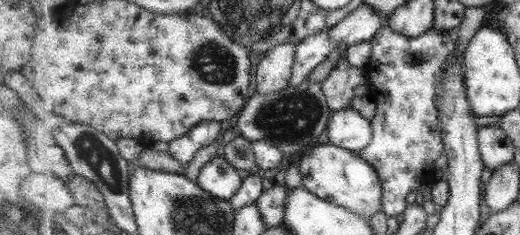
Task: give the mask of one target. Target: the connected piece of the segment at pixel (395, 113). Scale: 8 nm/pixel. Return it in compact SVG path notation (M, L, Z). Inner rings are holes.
M387 24L370 41L372 51L366 69L374 69L378 77L368 79L369 89L370 91L378 91L378 93L388 93L388 95L386 97L380 95L378 99L374 99L374 95L369 94L367 100L377 105L376 115L374 115L374 119L371 119L374 139L365 150L358 154L380 174L382 188L384 188L382 209L388 217L394 217L406 211L409 206L406 203L408 193L417 191L420 185L431 181L430 177L433 175L436 159L442 155L442 151L445 151L441 111L438 110L437 97L438 89L442 86L442 79L444 79L444 67L450 63L454 51L456 51L458 35L460 35L459 27L447 33L429 30L426 34L418 37L406 36L393 31Z

